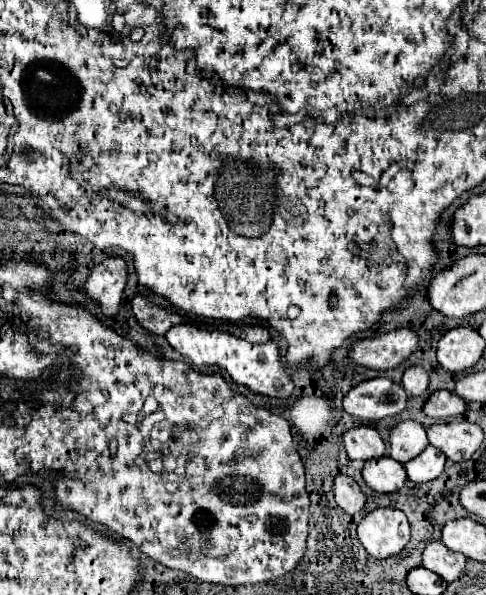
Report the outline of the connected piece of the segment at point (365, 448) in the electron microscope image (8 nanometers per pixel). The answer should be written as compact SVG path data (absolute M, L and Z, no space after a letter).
M358 426L344 434L344 446L350 460L372 460L386 454L386 444L372 426Z

